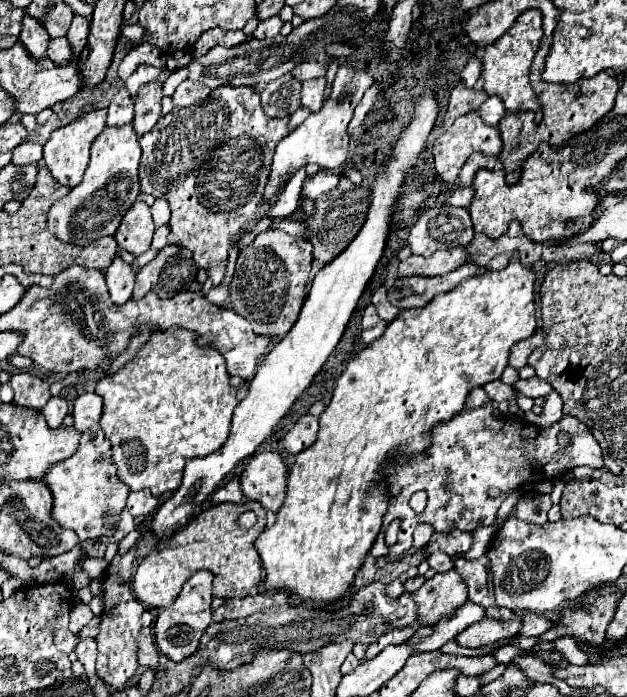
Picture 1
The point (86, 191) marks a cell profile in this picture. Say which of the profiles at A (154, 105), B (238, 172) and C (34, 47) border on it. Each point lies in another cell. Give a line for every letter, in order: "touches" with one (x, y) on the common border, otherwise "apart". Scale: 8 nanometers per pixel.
A: touches (134, 129)
B: touches (139, 163)
C: apart

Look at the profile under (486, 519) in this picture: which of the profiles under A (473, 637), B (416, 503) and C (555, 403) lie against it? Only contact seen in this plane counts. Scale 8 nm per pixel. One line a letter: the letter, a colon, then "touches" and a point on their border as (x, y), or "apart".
A: apart
B: touches (424, 506)
C: touches (551, 424)

